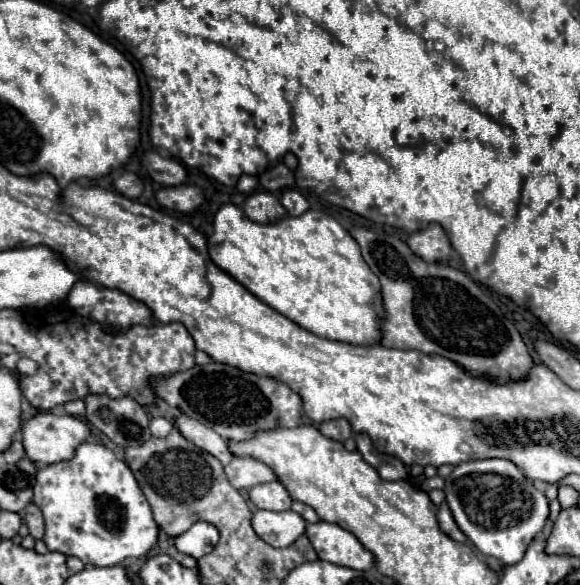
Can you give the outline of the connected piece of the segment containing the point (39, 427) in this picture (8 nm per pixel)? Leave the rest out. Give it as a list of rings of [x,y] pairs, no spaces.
[[[50,411],[38,413],[22,425],[22,443],[26,447],[26,455],[28,459],[34,459],[34,463],[38,465],[42,463],[50,465],[50,463],[72,459],[78,445],[82,445],[88,439],[88,435],[90,435],[90,429],[82,419],[72,415],[54,415]]]

